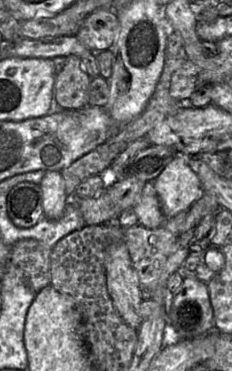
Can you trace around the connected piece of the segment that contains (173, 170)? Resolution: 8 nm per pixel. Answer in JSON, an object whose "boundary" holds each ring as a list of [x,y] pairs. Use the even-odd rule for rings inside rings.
{"boundary":[[[182,155],[174,157],[153,183],[166,218],[188,210],[204,192],[198,175]]]}

